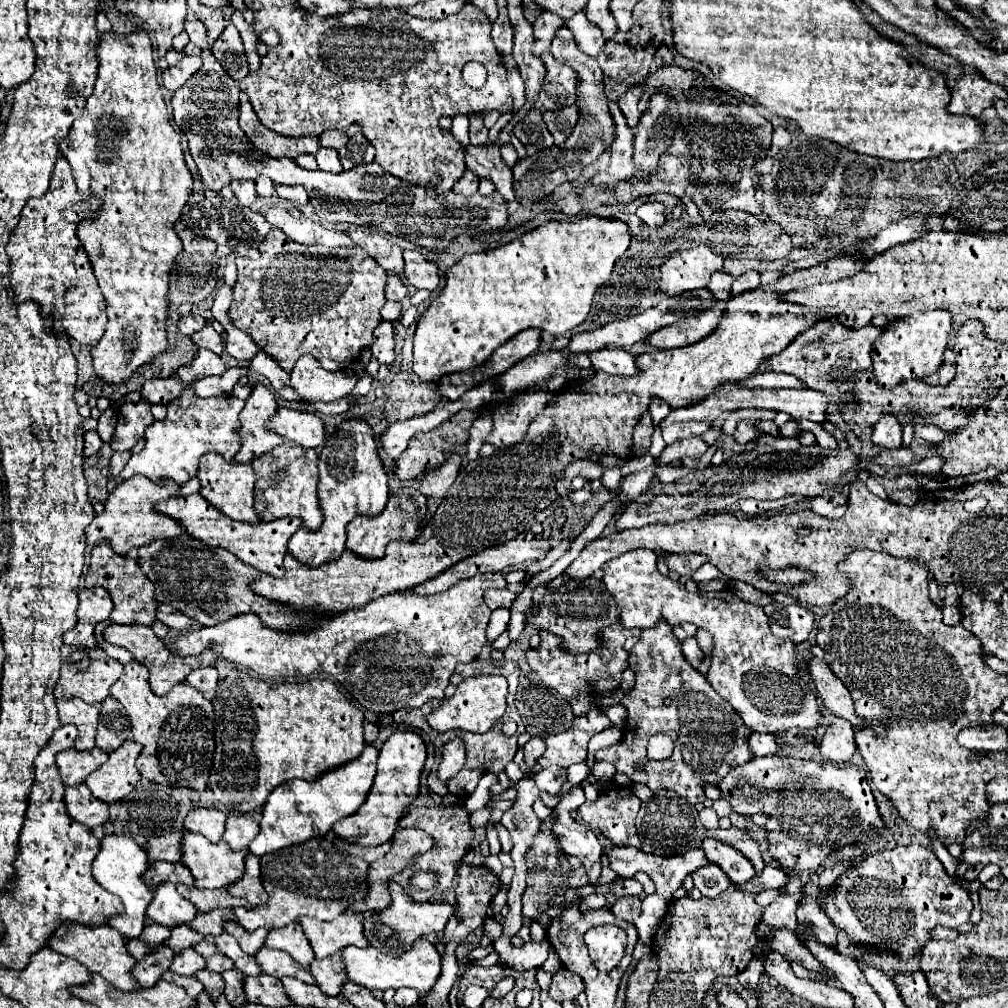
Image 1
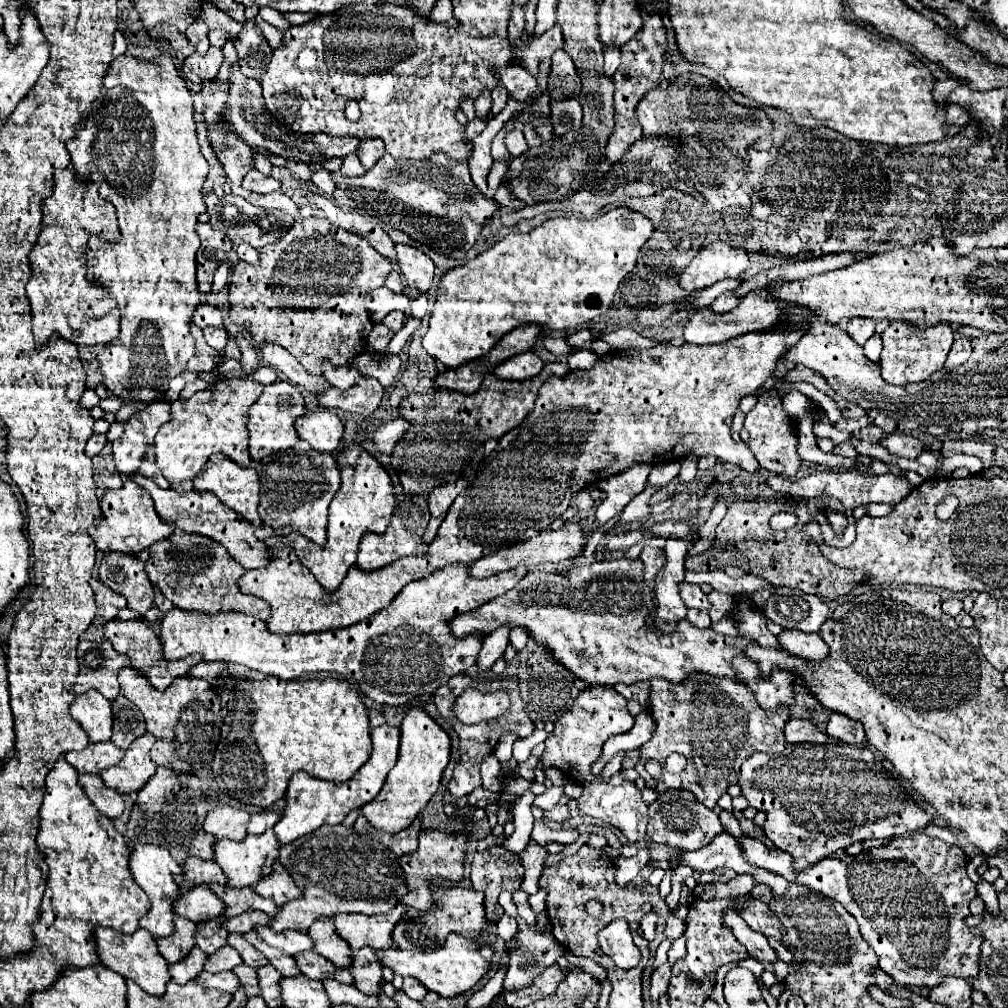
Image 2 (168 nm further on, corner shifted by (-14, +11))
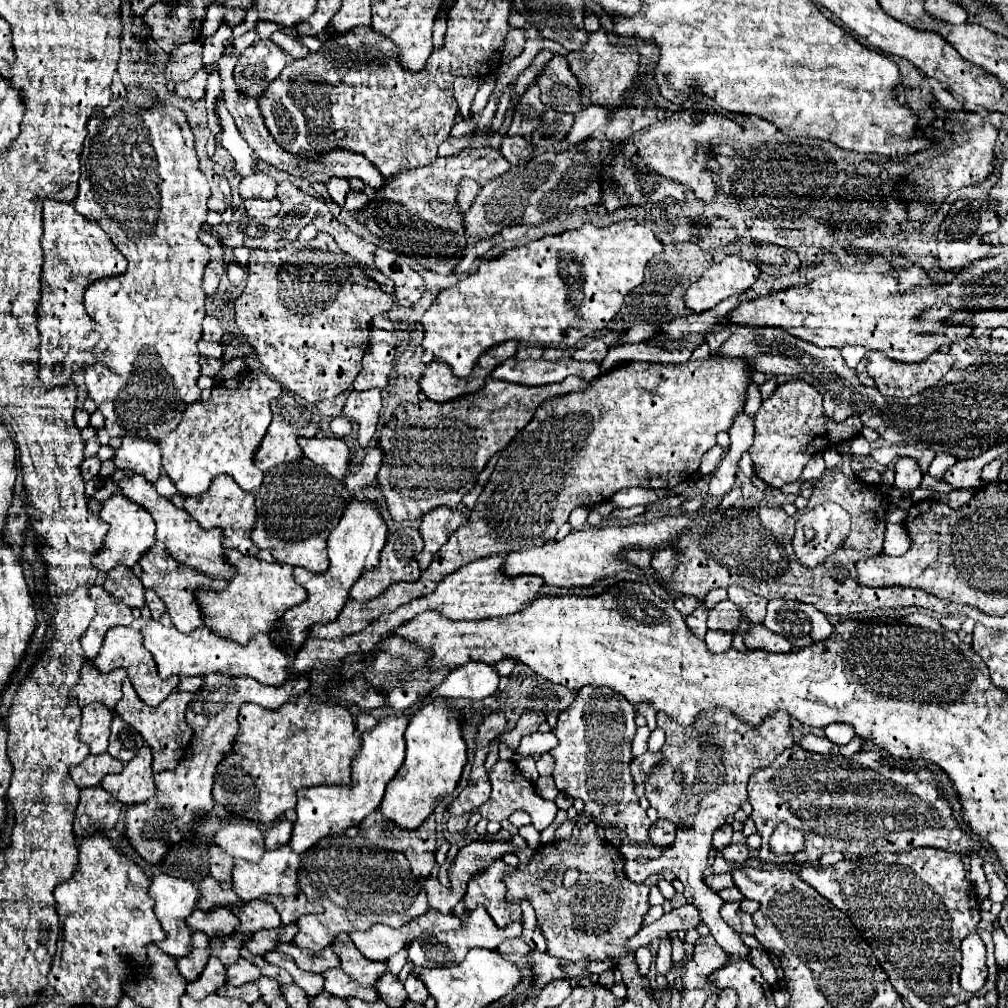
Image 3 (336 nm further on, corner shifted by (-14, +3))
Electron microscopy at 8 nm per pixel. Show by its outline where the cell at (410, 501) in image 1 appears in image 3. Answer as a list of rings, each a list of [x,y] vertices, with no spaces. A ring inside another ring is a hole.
[[[402,526],[400,530],[396,530],[384,550],[380,552],[380,564],[378,568],[374,568],[374,572],[364,572],[362,578],[352,586],[350,590],[350,598],[356,600],[356,602],[368,602],[376,596],[380,596],[388,586],[396,584],[396,582],[402,582],[402,580],[418,580],[420,578],[420,568],[418,568],[418,562],[416,562],[416,554],[420,554],[424,548],[424,542],[422,538],[418,536],[418,528],[412,528],[412,526]]]

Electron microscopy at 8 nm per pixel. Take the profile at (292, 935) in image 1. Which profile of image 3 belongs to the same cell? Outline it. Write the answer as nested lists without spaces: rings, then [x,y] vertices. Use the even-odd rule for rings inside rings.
[[[348,934],[338,936],[338,944],[334,944],[334,948],[338,952],[338,956],[342,958],[342,970],[348,976],[354,976],[354,980],[358,980],[358,984],[362,986],[374,986],[380,976],[384,972],[388,972],[388,964],[386,962],[372,962],[368,960],[350,940]]]

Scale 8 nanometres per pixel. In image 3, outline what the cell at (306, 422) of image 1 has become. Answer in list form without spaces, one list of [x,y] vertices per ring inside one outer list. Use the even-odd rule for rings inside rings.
[[[312,438],[312,440],[298,440],[302,446],[302,452],[306,458],[310,458],[314,464],[326,468],[330,476],[336,480],[344,480],[348,474],[348,464],[350,464],[350,452],[344,440],[338,438]]]

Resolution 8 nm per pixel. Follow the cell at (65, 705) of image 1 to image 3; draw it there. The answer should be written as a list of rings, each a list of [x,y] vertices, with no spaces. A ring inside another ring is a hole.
[[[88,704],[82,708],[82,726],[78,730],[80,740],[90,746],[92,754],[102,754],[108,748],[112,712],[102,704]]]

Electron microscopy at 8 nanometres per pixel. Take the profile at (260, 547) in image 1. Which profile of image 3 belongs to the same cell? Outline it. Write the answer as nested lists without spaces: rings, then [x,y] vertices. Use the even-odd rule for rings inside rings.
[[[134,474],[130,478],[124,478],[118,482],[118,488],[122,492],[122,496],[126,496],[128,500],[136,502],[138,506],[142,506],[144,510],[148,510],[156,522],[156,540],[164,542],[168,552],[182,564],[210,576],[210,578],[220,578],[220,580],[228,580],[230,576],[234,576],[234,568],[230,568],[230,564],[226,564],[224,556],[222,556],[222,534],[218,530],[202,530],[198,528],[198,524],[194,524],[194,520],[190,520],[188,512],[184,512],[184,508],[176,508],[170,500],[160,498],[158,492],[154,490],[154,486],[148,480],[142,480],[142,476]]]

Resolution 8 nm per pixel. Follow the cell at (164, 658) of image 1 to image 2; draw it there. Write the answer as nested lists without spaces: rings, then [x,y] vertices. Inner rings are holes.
[[[114,618],[114,620],[106,622],[106,624],[104,624],[104,638],[108,638],[108,640],[114,644],[116,652],[128,656],[128,658],[130,658],[130,664],[132,664],[138,672],[142,672],[144,676],[148,676],[150,684],[152,684],[154,688],[158,688],[158,690],[166,690],[178,676],[186,676],[188,670],[190,670],[194,664],[202,662],[202,656],[200,656],[200,654],[186,656],[186,660],[166,660],[166,658],[162,656],[162,642],[160,642],[158,634],[156,634],[156,632],[148,626],[148,622],[142,620],[142,618],[134,618],[134,620],[118,620],[118,618]]]

